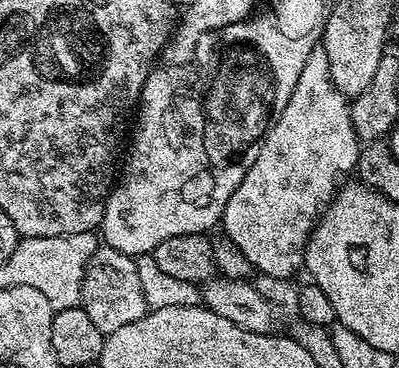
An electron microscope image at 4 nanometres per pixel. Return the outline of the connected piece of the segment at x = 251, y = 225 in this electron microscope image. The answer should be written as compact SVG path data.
M316 47L309 59L305 59L305 67L301 67L297 87L293 87L293 95L289 95L285 111L281 111L274 127L265 135L261 151L257 151L257 159L253 159L253 167L249 167L245 179L241 179L237 191L233 191L233 195L229 195L229 203L225 203L222 236L231 240L237 251L249 259L252 270L262 276L294 278L294 273L304 268L303 251L315 229L315 222L335 197L344 180L342 177L353 172L358 161L361 161L361 142L351 122L348 98L335 90L325 51Z

